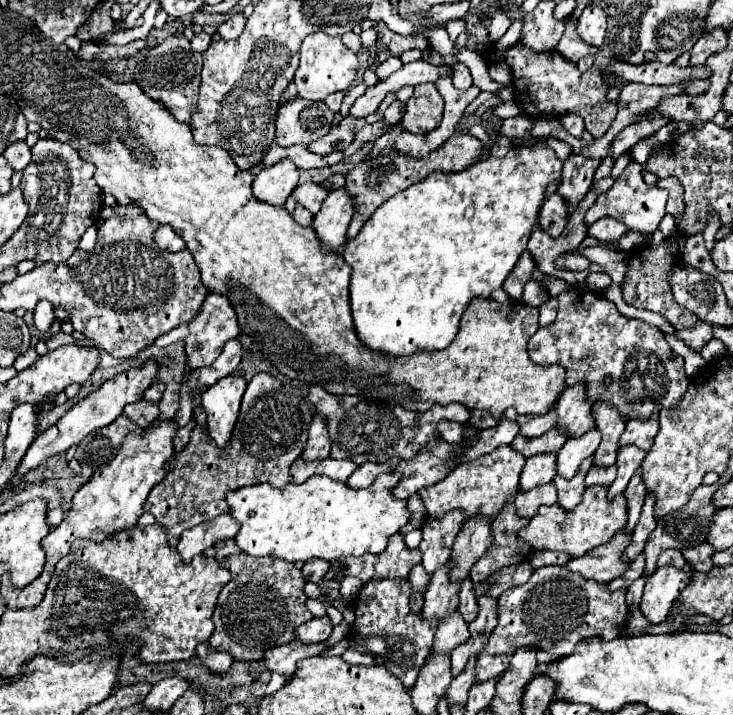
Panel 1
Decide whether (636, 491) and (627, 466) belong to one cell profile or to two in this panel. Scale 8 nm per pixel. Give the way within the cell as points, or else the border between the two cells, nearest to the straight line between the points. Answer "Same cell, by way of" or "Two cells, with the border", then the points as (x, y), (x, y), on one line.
Two cells, with the border (624, 493), (626, 491), (626, 488), (628, 487), (628, 484), (630, 483), (630, 480), (632, 479), (632, 476), (638, 471), (638, 468), (641, 468)

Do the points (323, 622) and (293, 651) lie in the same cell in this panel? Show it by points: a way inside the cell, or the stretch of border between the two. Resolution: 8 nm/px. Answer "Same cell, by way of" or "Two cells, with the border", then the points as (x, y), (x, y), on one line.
Two cells, with the border (296, 639), (297, 641), (304, 642), (304, 644), (326, 642)

